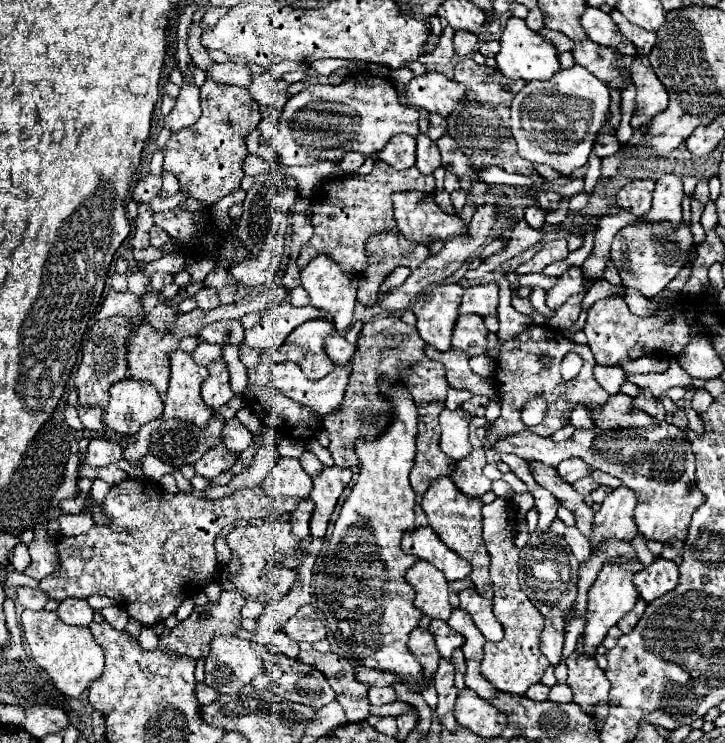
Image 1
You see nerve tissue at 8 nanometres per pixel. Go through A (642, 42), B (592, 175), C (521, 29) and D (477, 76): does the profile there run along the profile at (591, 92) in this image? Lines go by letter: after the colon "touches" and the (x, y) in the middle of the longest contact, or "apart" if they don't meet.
A: apart
B: touches (588, 156)
C: touches (542, 80)
D: touches (511, 131)

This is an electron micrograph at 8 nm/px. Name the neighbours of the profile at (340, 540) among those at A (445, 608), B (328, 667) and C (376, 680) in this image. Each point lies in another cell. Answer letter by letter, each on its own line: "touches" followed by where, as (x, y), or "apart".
A: touches (412, 588)
B: touches (340, 655)
C: touches (375, 668)

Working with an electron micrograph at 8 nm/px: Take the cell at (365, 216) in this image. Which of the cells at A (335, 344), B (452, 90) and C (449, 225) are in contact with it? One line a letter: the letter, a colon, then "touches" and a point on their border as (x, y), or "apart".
A: apart
B: apart
C: touches (394, 217)

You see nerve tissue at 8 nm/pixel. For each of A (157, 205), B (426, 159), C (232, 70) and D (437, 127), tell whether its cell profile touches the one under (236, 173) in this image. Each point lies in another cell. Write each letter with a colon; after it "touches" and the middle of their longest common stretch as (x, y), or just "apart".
A: touches (184, 193)
B: apart
C: touches (225, 83)
D: apart

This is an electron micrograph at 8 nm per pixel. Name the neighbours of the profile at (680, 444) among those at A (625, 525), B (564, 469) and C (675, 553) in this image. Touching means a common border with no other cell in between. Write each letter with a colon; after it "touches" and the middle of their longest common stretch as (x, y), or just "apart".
A: touches (635, 506)
B: touches (576, 457)
C: touches (674, 538)

